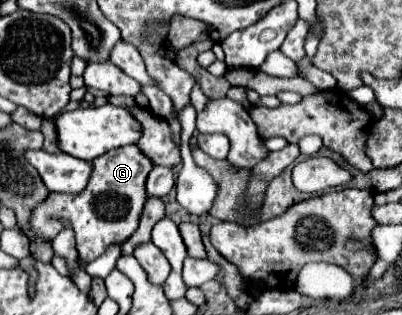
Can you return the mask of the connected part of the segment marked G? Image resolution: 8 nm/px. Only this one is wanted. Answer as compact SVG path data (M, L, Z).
M123 146L119 150L111 150L93 160L93 174L87 188L81 194L49 194L49 198L39 204L31 216L31 226L37 236L53 240L61 230L61 218L69 218L77 238L77 252L81 260L91 262L99 258L105 248L113 242L125 242L131 238L135 228L139 226L139 216L143 204L147 200L145 180L151 172L153 162L141 152L139 146Z

